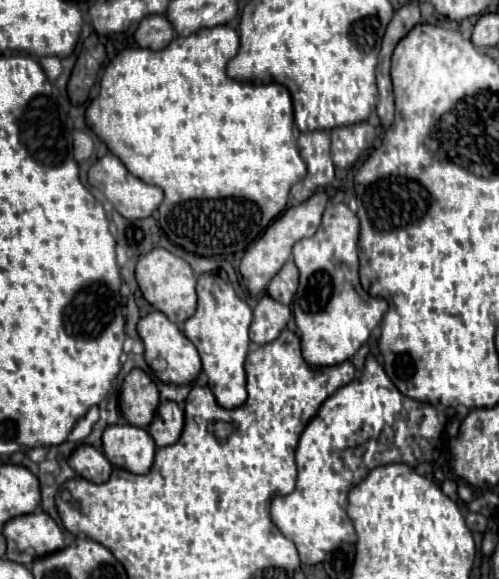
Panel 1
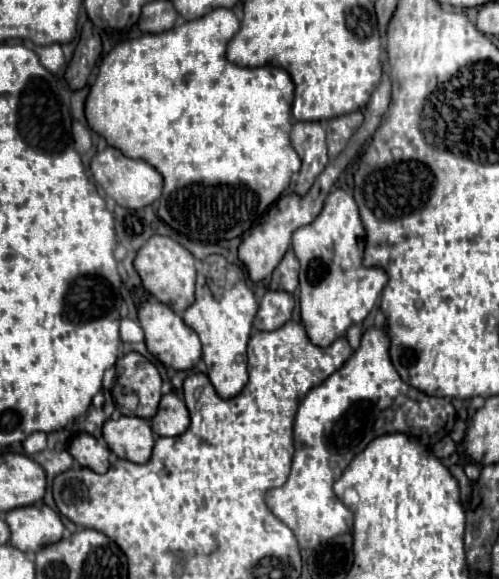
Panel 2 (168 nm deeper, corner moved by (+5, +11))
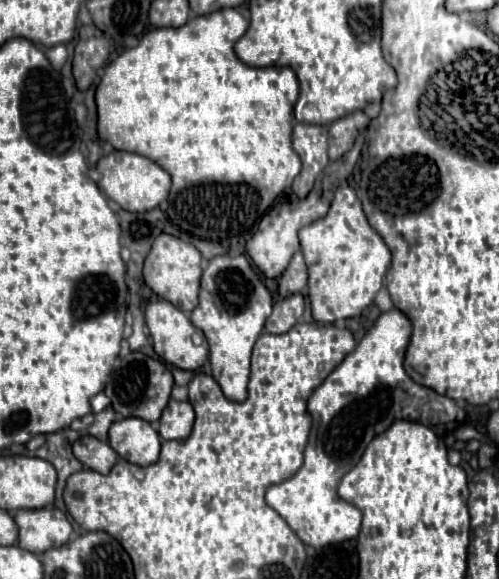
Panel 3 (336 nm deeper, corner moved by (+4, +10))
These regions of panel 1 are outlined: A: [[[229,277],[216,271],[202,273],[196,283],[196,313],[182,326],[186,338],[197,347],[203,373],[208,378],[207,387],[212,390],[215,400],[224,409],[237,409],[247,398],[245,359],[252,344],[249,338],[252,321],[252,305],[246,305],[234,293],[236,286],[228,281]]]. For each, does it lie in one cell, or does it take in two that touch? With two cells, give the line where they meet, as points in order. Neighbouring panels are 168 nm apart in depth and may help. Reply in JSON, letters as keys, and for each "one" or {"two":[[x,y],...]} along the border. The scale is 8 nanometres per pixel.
{"A":"one"}

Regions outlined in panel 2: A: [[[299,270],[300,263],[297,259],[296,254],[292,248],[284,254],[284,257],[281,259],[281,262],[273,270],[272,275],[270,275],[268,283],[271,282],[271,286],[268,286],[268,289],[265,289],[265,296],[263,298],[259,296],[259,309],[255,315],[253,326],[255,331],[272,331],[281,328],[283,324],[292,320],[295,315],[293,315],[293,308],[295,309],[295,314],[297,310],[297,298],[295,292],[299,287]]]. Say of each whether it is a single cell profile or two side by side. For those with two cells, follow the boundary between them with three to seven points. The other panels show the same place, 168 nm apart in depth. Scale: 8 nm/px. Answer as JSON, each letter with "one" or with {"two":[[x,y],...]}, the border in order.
{"A":{"two":[[267,289],[289,291],[294,294]]}}

